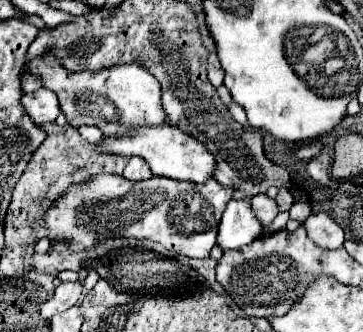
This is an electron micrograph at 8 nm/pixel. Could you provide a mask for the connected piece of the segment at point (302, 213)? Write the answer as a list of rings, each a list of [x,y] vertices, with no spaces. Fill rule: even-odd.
[[[295,202],[289,212],[291,212],[293,220],[307,220],[313,214],[313,208],[309,202]]]

